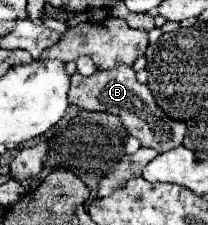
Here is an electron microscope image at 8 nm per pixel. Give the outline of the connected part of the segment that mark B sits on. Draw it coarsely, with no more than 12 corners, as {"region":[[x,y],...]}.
{"region":[[128,65],[74,73],[68,101],[118,115],[158,153],[180,147],[186,125],[160,111]]}

